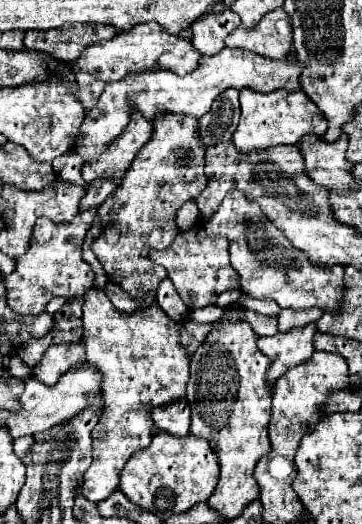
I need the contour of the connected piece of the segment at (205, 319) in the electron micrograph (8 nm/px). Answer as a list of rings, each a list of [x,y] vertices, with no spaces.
[[[209,305],[205,309],[191,309],[189,317],[197,323],[215,323],[215,321],[219,321],[219,317],[223,317],[223,309],[215,307],[215,305]]]

